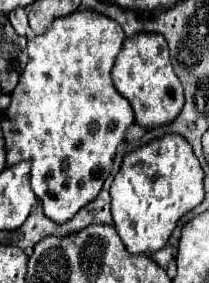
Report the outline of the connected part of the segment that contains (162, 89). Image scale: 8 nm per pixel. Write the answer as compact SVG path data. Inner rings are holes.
M136 34L128 38L112 68L112 80L116 90L130 102L136 124L148 130L172 122L184 106L182 86L172 70L166 40L160 34Z

